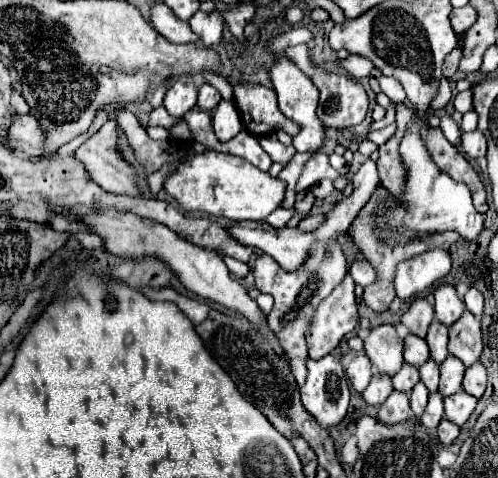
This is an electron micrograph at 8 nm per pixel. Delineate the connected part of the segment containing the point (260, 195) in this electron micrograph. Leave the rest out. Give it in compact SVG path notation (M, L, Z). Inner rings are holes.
M205 151L201 155L195 155L187 161L181 161L177 171L165 181L165 191L175 197L187 211L201 211L211 217L225 217L231 221L265 221L269 213L281 207L285 199L285 183L279 177L273 177L257 167L253 167L249 161L239 159L235 155L219 153L219 151Z

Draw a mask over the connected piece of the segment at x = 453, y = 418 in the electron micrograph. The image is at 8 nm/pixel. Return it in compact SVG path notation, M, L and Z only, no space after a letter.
M459 389L459 393L455 393L451 397L445 397L443 403L445 403L445 419L459 427L469 419L473 409L477 407L477 399L471 397L469 393L465 393L463 389Z

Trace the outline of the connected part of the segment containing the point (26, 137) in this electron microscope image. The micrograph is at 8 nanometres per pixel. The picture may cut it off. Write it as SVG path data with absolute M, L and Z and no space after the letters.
M17 115L11 121L9 135L3 145L9 147L11 151L25 151L29 157L39 159L43 149L43 143L41 143L43 139L45 139L45 133L41 133L33 115Z

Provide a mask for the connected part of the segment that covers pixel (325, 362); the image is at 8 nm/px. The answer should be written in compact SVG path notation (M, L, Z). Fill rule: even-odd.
M327 355L319 361L307 359L307 381L301 387L301 401L303 407L309 411L309 415L315 417L319 425L323 425L323 429L331 429L339 425L345 419L347 405L349 405L349 383L341 361L337 361L333 355Z

